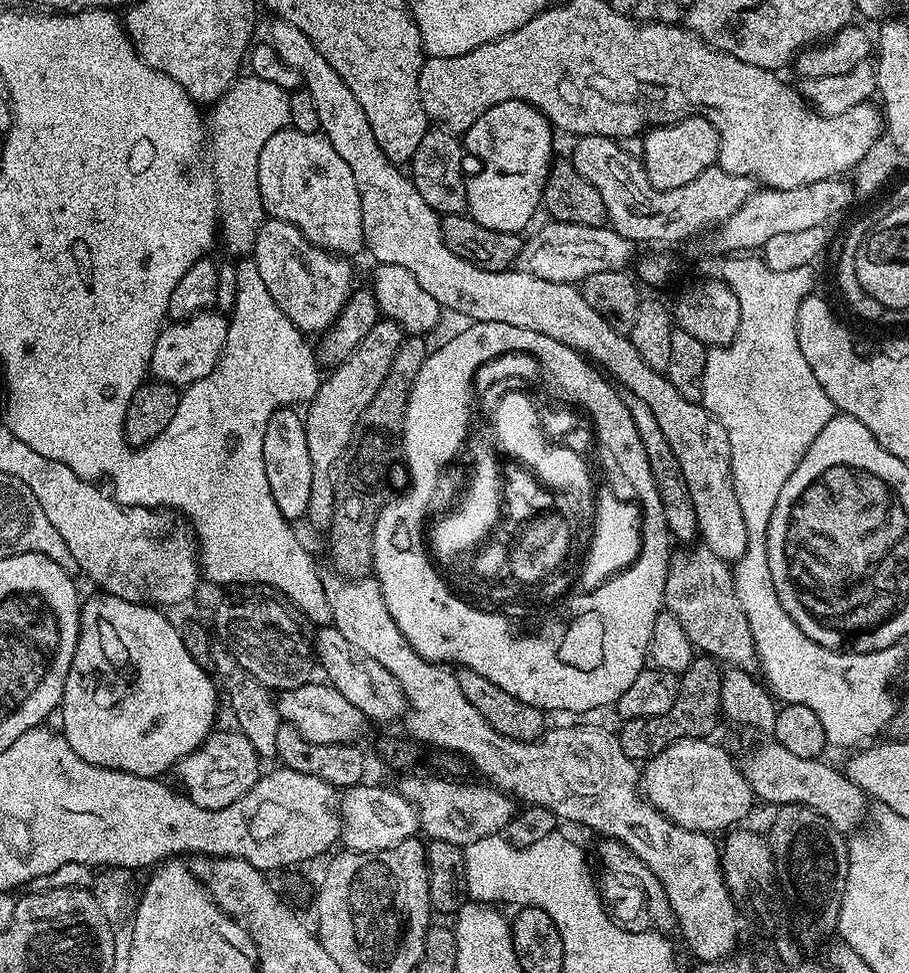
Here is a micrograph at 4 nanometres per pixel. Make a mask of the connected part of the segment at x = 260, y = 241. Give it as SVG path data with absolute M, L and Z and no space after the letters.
M265 219L256 232L250 259L258 266L258 274L262 274L262 282L266 282L266 290L270 290L270 298L274 298L278 310L304 334L323 334L354 291L352 268L348 265L351 263L334 252L316 248L285 220Z

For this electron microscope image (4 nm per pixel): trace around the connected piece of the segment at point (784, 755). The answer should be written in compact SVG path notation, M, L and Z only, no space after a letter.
M769 742L758 745L752 756L742 760L742 771L757 801L765 800L771 806L801 804L826 818L826 822L830 822L830 826L841 834L855 833L869 815L869 797L858 786L854 786L854 782L850 782L843 771L838 772L824 763L823 759L797 758L786 750L786 746Z

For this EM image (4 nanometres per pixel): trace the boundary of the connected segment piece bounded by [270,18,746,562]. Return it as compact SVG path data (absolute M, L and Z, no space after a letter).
M279 18L272 23L272 49L286 62L286 66L294 66L294 70L298 70L302 88L313 99L320 123L319 131L330 142L330 146L338 150L346 166L350 166L350 174L354 174L354 183L358 185L358 194L362 198L362 230L367 255L372 255L376 264L393 264L402 266L402 270L410 270L418 286L427 290L433 296L434 302L440 304L441 309L448 311L449 308L460 316L469 316L467 319L472 322L506 322L510 326L522 326L522 330L538 330L538 334L546 334L561 344L570 346L575 352L599 365L625 393L646 402L646 406L654 410L654 419L658 422L666 442L670 442L670 450L674 450L678 466L682 466L682 478L686 478L686 486L690 486L690 498L694 498L699 539L703 547L714 550L714 554L718 554L718 558L723 560L740 560L746 550L746 521L742 519L742 506L738 506L738 494L734 490L730 438L724 427L705 410L703 403L682 398L682 394L674 390L665 373L655 372L650 366L646 366L646 362L642 362L642 354L634 350L631 339L625 333L614 330L614 326L610 326L610 322L606 322L606 318L602 318L602 314L598 314L598 310L594 310L594 306L586 302L577 285L546 282L546 278L534 278L534 274L519 270L482 270L466 262L466 258L458 258L458 254L454 254L454 250L450 250L450 246L446 246L442 238L441 217L433 208L426 206L426 198L418 194L411 175L392 164L386 154L382 154L382 146L378 146L378 138L374 138L374 130L370 130L370 121L366 119L366 110L362 110L358 98L354 98L354 90L350 90L350 86L346 86L346 82L338 78L338 70L334 70L334 66L330 66L330 62L326 62L326 58L318 54L314 42L310 42L310 38L302 30Z

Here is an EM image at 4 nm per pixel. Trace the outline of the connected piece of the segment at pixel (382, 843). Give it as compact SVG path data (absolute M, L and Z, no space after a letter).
M361 782L339 797L340 835L349 852L381 852L398 846L398 842L413 839L421 831L416 808L395 787L379 788Z

